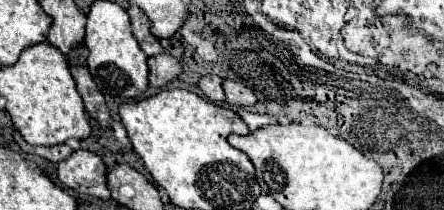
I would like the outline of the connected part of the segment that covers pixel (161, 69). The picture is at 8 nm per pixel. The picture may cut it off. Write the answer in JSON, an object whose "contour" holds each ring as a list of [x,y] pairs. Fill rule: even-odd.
{"contour":[[[156,54],[148,58],[150,66],[150,86],[164,88],[168,82],[182,74],[182,64],[170,54]]]}

